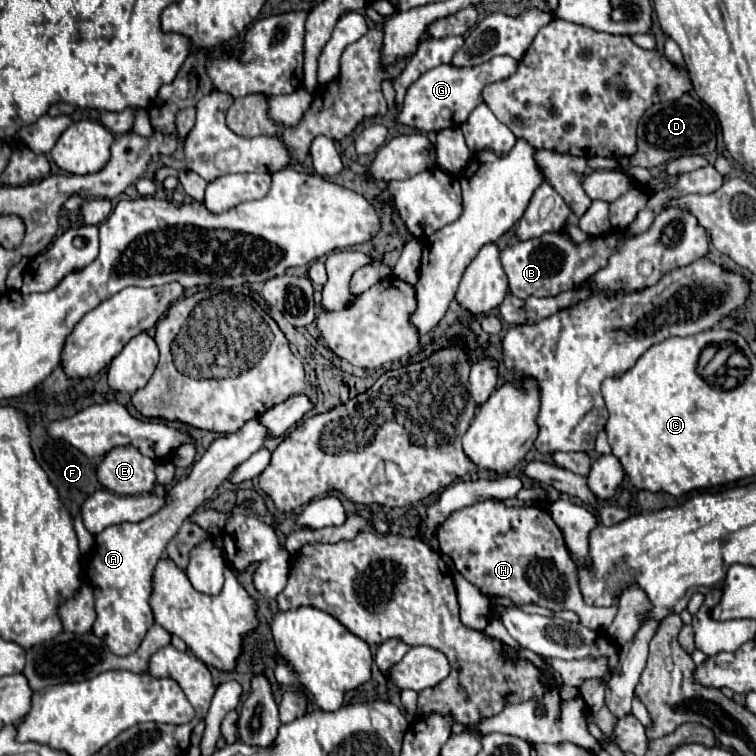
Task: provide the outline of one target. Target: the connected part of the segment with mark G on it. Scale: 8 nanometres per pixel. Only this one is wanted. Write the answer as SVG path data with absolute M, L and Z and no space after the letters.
M493 56L491 60L473 68L457 68L453 64L437 66L427 74L423 74L415 84L411 84L405 96L405 104L399 112L399 122L413 126L421 132L431 132L431 130L439 132L443 128L443 118L447 118L449 112L447 122L451 126L461 126L467 120L467 116L483 102L481 90L487 84L509 78L511 74L515 74L515 70L517 70L517 60L513 60L511 56Z

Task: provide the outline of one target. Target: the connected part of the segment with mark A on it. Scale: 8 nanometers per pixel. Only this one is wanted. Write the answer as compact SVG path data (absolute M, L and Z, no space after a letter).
M259 418L247 420L233 434L215 438L207 452L193 464L189 476L183 482L177 482L167 494L167 506L163 506L163 510L141 522L123 522L109 526L95 536L93 550L81 556L81 578L93 588L95 594L97 618L93 622L93 634L101 638L113 654L133 654L145 638L149 626L155 622L147 594L151 594L151 570L155 568L155 562L165 554L167 542L177 534L179 526L213 496L217 486L227 480L241 462L245 462L265 444L265 440L267 428Z

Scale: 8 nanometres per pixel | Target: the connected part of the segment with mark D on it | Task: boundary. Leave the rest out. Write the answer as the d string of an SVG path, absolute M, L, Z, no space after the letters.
M683 94L675 102L655 104L643 114L639 136L637 136L637 152L629 158L629 164L653 168L667 160L695 154L695 152L699 156L707 156L715 152L715 138L717 138L717 120L713 110L699 98L691 94Z

